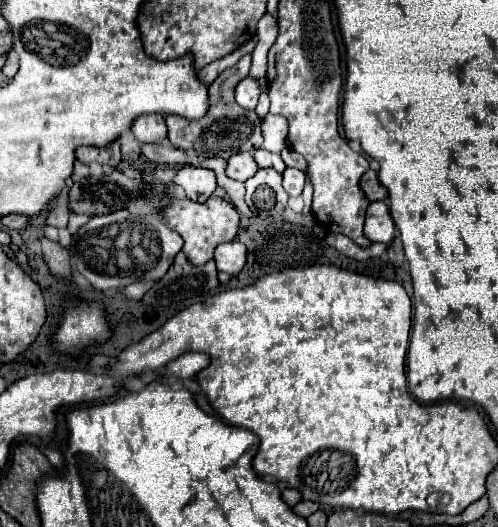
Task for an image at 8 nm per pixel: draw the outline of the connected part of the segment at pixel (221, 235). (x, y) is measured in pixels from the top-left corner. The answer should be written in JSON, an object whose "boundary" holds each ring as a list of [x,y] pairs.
{"boundary":[[[211,196],[205,204],[197,204],[193,200],[173,200],[173,204],[163,210],[163,220],[185,240],[183,252],[193,260],[193,264],[205,264],[205,260],[211,260],[213,248],[221,242],[233,240],[239,228],[239,212],[217,196]]]}

